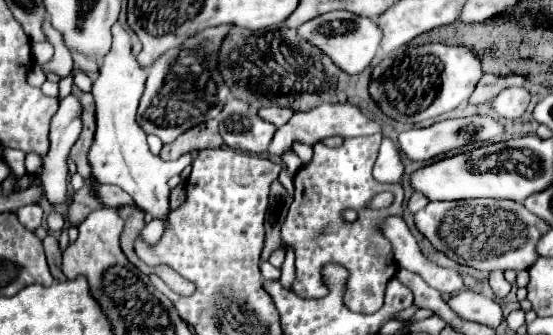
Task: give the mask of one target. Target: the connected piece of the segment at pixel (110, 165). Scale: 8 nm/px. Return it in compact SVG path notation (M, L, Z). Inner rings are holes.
M115 22L113 26L113 44L111 50L99 62L99 76L93 82L91 94L95 98L95 118L97 130L93 138L93 146L89 148L89 166L95 182L101 184L117 184L125 192L129 192L135 204L149 212L153 218L167 218L169 214L169 178L179 174L183 168L191 165L197 152L181 156L175 162L165 162L159 156L153 156L147 146L147 134L137 124L137 106L143 94L147 80L145 68L137 62L137 56L131 52L131 38L125 28Z

